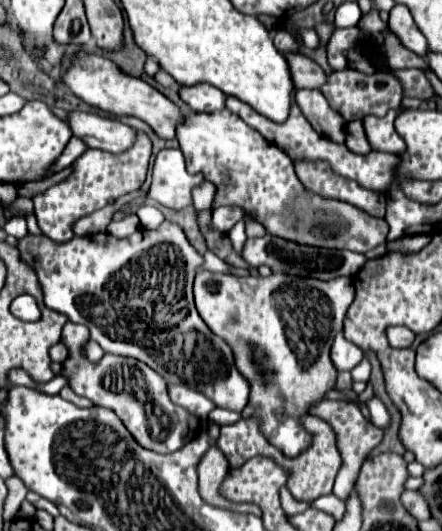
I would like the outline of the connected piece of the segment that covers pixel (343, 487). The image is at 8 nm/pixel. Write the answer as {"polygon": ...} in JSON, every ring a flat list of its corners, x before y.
{"polygon":[[324,398,324,400,320,400,320,402,316,402,316,404,310,406,310,414,328,420,328,424,332,428,336,428,334,432,336,432,336,438,338,438,338,450,342,454,344,464,342,464,342,468,340,468,340,472,336,476,334,490,336,490,336,496,340,500,346,500,348,494,350,494,350,490,352,490,352,486,354,486,354,482,356,482,356,476,358,476,358,470,360,470,364,458,370,454,372,448,376,448,382,442,384,430,380,430,372,422,368,422,362,416,360,408,354,402,348,402,348,400,326,400]]}

